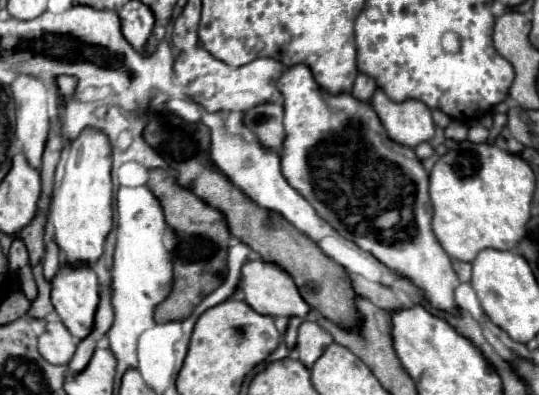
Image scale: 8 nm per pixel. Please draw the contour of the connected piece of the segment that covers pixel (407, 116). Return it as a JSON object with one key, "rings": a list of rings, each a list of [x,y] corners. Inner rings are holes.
{"rings":[[[381,89],[375,91],[371,107],[379,115],[391,141],[417,147],[423,141],[431,141],[435,135],[435,123],[431,119],[431,109],[415,99],[395,103]]]}

